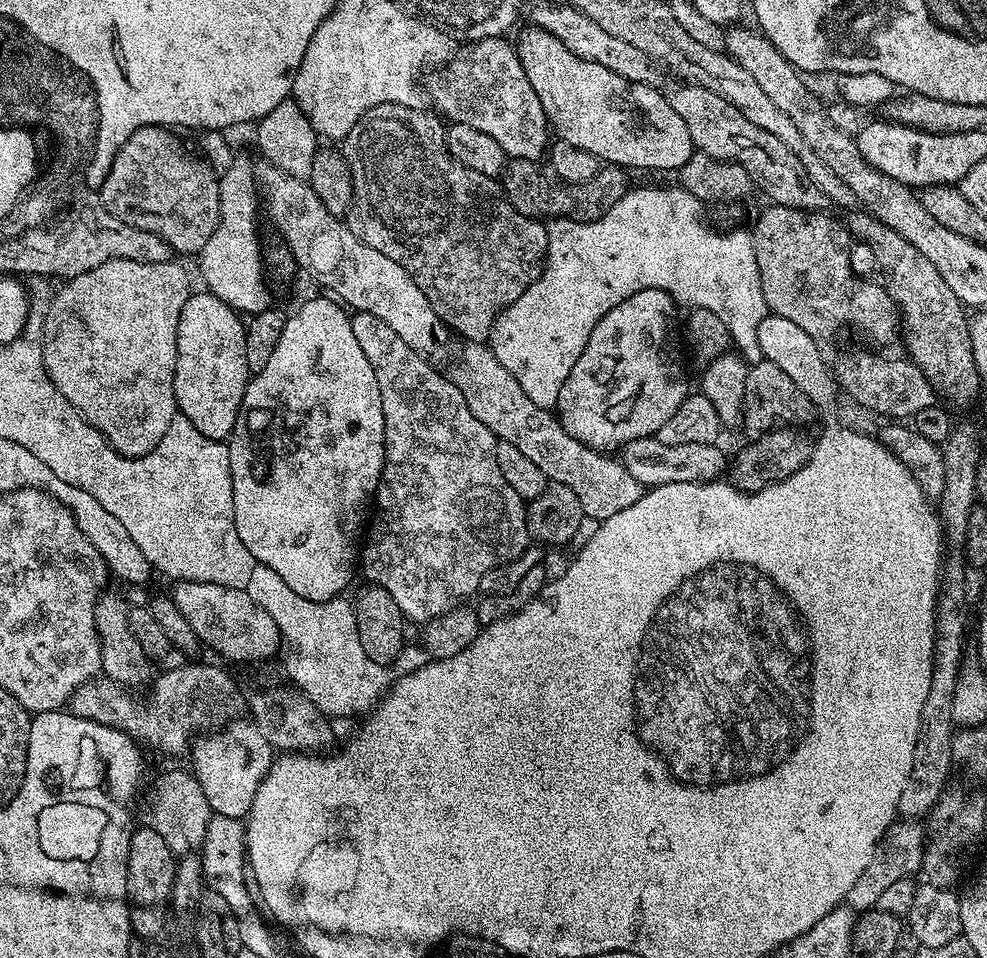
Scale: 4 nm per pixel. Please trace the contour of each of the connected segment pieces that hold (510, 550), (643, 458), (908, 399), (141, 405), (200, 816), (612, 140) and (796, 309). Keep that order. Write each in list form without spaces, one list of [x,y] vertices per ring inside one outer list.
[[[355,313],[352,316],[352,329],[358,347],[361,348],[362,354],[366,354],[366,362],[370,362],[370,370],[374,370],[374,378],[378,378],[378,394],[382,394],[382,414],[384,415],[384,469],[380,475],[380,484],[376,488],[374,511],[366,528],[366,539],[363,541],[358,560],[362,565],[362,576],[364,572],[365,578],[368,579],[365,581],[377,588],[384,588],[386,594],[394,598],[405,621],[412,623],[413,620],[417,626],[423,626],[428,621],[461,607],[467,601],[464,600],[467,596],[477,595],[478,586],[484,574],[494,570],[495,567],[517,560],[524,553],[524,549],[529,547],[526,501],[506,482],[505,478],[502,478],[495,458],[496,436],[486,426],[482,426],[482,422],[478,422],[474,414],[470,414],[470,406],[466,406],[466,398],[462,398],[458,386],[454,386],[445,373],[444,376],[440,373],[443,371],[439,367],[429,364],[421,356],[414,354],[414,350],[410,350],[410,346],[406,346],[406,342],[402,342],[402,338],[398,338],[398,334],[394,334],[394,330],[390,330],[390,326],[382,322],[382,318],[374,318],[374,314]]]
[[[647,436],[646,438],[638,438],[634,442],[624,445],[622,449],[622,463],[626,470],[630,470],[630,474],[634,474],[634,478],[638,478],[640,484],[648,488],[657,488],[658,486],[666,486],[674,482],[709,484],[711,480],[720,480],[721,477],[723,477],[723,472],[725,475],[730,460],[729,457],[724,457],[723,450],[716,444],[707,444],[706,442],[682,442],[678,446],[670,446],[666,442],[659,440],[656,436]]]
[[[852,352],[838,357],[836,365],[832,364],[830,369],[845,397],[848,395],[854,403],[880,416],[888,416],[884,418],[904,422],[916,417],[918,410],[926,410],[926,406],[937,403],[938,393],[917,364],[913,364],[911,359],[903,359],[887,360],[872,352]]]
[[[111,260],[102,262],[102,266],[94,266],[94,270],[86,270],[82,274],[65,279],[60,289],[55,289],[51,304],[44,322],[44,369],[54,386],[84,415],[85,420],[92,423],[100,433],[108,439],[108,444],[122,456],[145,456],[150,450],[162,442],[162,434],[170,430],[170,422],[178,414],[176,395],[174,394],[174,370],[176,369],[176,339],[178,338],[178,318],[182,306],[186,306],[190,295],[188,288],[188,272],[180,264],[169,262],[155,264],[154,262],[130,262],[129,260]]]
[[[191,771],[164,772],[152,784],[152,797],[148,805],[141,810],[140,816],[145,825],[158,834],[162,834],[166,846],[170,846],[172,855],[179,858],[188,853],[195,853],[201,847],[206,838],[207,824],[210,822],[213,811],[206,796],[202,792],[202,786],[196,780]]]
[[[528,26],[525,29],[525,32],[520,36],[520,41],[515,41],[514,47],[518,58],[522,62],[522,70],[526,70],[526,78],[530,78],[530,86],[534,86],[534,94],[538,94],[538,102],[542,102],[542,110],[546,114],[551,131],[559,139],[570,142],[570,146],[578,146],[580,150],[589,151],[590,154],[594,154],[605,165],[625,170],[653,168],[656,172],[668,172],[671,168],[672,171],[680,169],[689,160],[694,151],[690,130],[686,130],[686,122],[682,122],[682,118],[678,118],[678,114],[674,114],[674,110],[670,110],[668,97],[663,91],[659,92],[659,87],[650,84],[631,84],[629,80],[622,78],[622,74],[614,74],[614,70],[606,70],[606,66],[600,66],[598,62],[590,62],[586,58],[578,58],[578,54],[566,50],[564,43],[558,38],[554,38],[554,34],[535,26]]]
[[[772,204],[756,220],[756,228],[751,229],[754,254],[758,262],[758,274],[762,278],[762,294],[768,303],[769,313],[788,318],[795,325],[819,342],[836,336],[844,327],[861,328],[868,340],[876,344],[888,344],[902,332],[900,310],[892,300],[892,295],[883,283],[871,284],[852,273],[852,260],[848,257],[850,233],[827,211],[811,212],[806,208],[787,208]]]

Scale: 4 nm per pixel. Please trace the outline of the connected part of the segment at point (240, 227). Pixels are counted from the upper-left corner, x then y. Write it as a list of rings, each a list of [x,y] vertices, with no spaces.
[[[237,158],[235,162],[230,166],[230,170],[219,173],[218,176],[220,182],[220,193],[218,194],[218,226],[214,226],[214,234],[210,234],[210,242],[206,242],[206,246],[198,254],[198,260],[200,260],[200,276],[204,279],[203,287],[214,293],[218,298],[222,298],[222,302],[226,302],[232,308],[235,308],[237,312],[241,314],[255,314],[266,310],[273,303],[272,296],[268,293],[268,288],[264,285],[266,281],[266,269],[264,267],[264,257],[262,255],[262,247],[260,248],[260,232],[256,229],[256,204],[258,208],[258,189],[256,186],[255,175],[243,164],[243,159]]]

